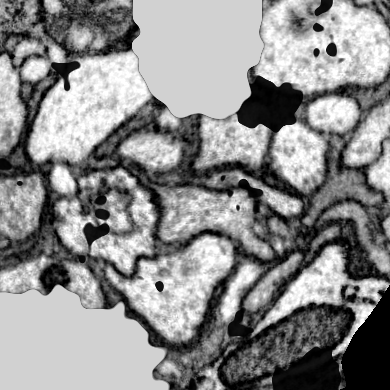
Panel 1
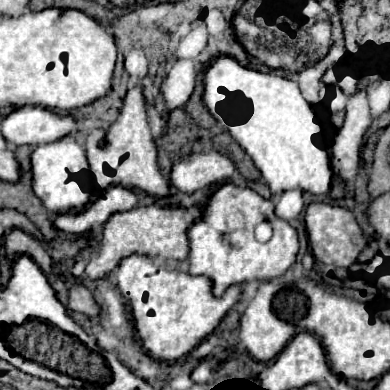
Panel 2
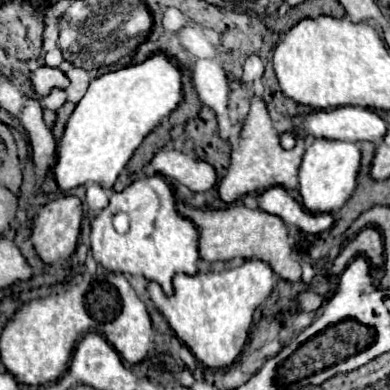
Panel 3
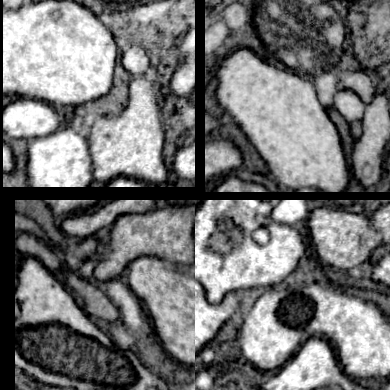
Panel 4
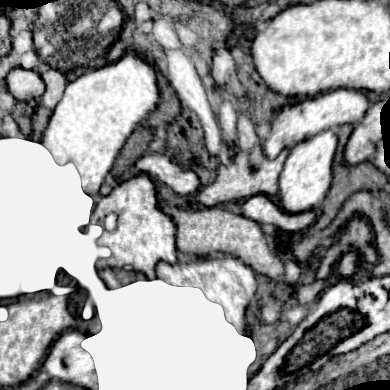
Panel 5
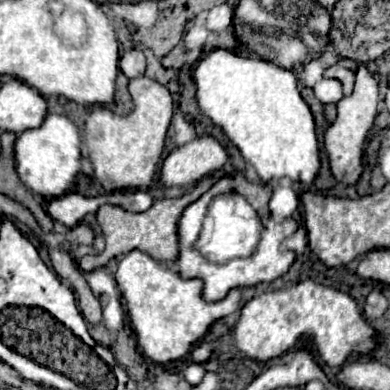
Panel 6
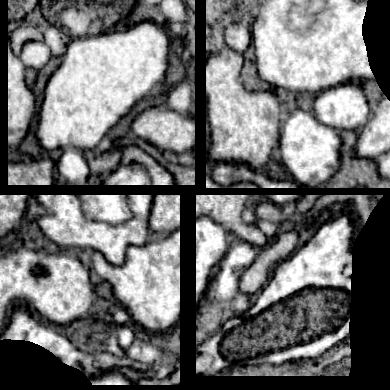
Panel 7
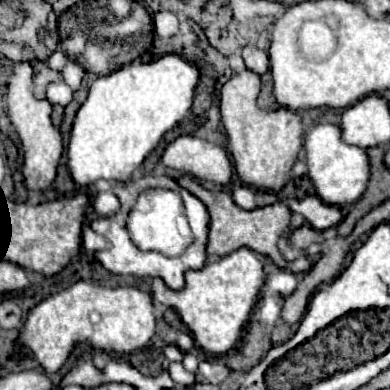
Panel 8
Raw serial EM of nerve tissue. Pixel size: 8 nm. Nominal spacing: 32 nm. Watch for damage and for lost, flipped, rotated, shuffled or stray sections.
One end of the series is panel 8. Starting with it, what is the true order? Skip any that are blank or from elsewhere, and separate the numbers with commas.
8, 6, 7, 1, 4, 2, 3, 5

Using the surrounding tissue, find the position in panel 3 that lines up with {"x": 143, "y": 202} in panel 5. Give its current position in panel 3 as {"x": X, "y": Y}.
{"x": 156, "y": 206}

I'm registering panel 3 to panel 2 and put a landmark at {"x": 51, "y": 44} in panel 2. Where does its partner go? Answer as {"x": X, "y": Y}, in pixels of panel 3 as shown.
{"x": 326, "y": 49}

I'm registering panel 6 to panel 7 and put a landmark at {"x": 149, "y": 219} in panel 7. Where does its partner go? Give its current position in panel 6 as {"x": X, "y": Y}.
{"x": 178, "y": 250}

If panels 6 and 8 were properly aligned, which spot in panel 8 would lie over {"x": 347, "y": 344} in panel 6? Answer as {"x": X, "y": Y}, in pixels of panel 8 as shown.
{"x": 37, "y": 353}

